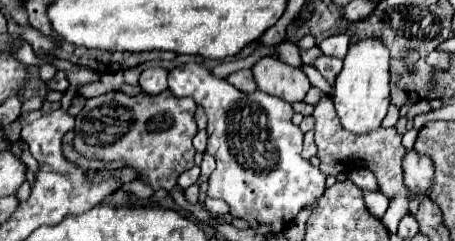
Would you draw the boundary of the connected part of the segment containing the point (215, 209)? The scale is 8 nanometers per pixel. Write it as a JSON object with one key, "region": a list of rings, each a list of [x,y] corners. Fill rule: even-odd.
{"region":[[[207,197],[204,201],[204,206],[211,215],[222,216],[229,213],[230,208],[222,199]]]}

